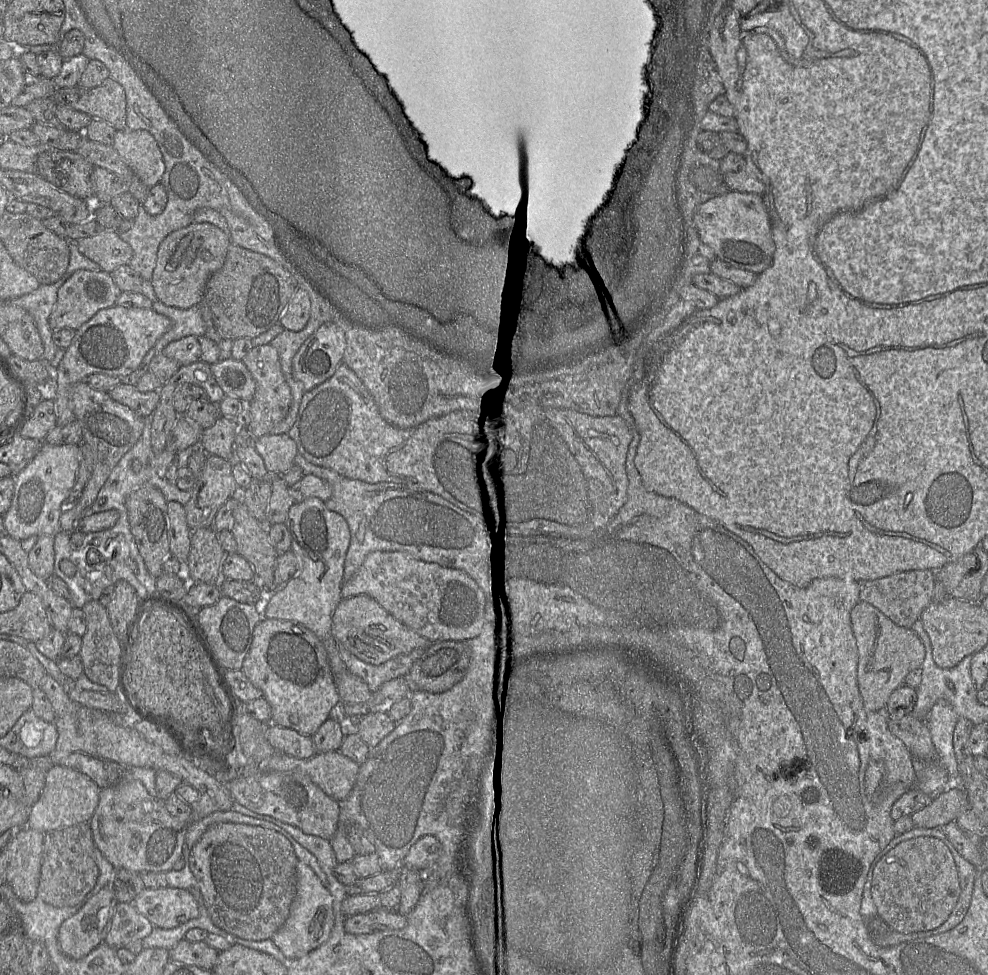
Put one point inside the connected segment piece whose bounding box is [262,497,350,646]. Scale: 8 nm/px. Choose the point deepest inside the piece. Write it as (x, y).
(320, 538)

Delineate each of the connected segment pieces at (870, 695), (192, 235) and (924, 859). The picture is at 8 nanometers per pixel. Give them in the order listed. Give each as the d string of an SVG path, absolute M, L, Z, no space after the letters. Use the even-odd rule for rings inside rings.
M860 600L851 610L850 619L858 649L860 694L868 709L884 710L891 693L904 683L908 673L922 666L925 647L912 628L896 624L869 602Z
M191 223L170 233L161 242L151 284L159 301L167 306L188 309L201 302L209 278L224 264L231 239L213 224Z
M918 836L900 842L874 866L871 895L878 915L892 930L911 933L940 926L960 896L958 869L950 849L941 839L932 836Z

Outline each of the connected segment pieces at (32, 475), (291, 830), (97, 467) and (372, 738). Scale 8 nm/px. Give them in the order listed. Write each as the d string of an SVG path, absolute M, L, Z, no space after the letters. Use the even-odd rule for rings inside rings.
M42 443L34 459L15 477L11 506L3 516L8 534L18 541L30 536L53 535L60 531L60 516L76 480L80 464L79 445Z
M262 815L261 818L263 821L270 822L285 830L285 833L289 834L296 842L310 851L317 858L321 868L327 876L334 873L334 869L338 863L331 842L318 836L305 834L299 828L281 822L271 816Z
M85 381L72 387L72 411L81 426L82 442L90 445L95 453L94 468L78 500L79 505L88 510L113 468L140 438L145 418L137 416L127 406L111 399L107 392L93 389Z
M377 710L357 719L354 730L369 748L373 748L393 731L395 725L386 710Z

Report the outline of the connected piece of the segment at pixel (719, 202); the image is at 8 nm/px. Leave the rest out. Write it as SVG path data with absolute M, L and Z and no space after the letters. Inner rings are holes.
M728 191L700 204L694 214L694 223L701 242L713 250L716 258L755 274L771 266L775 243L770 216L761 195Z

